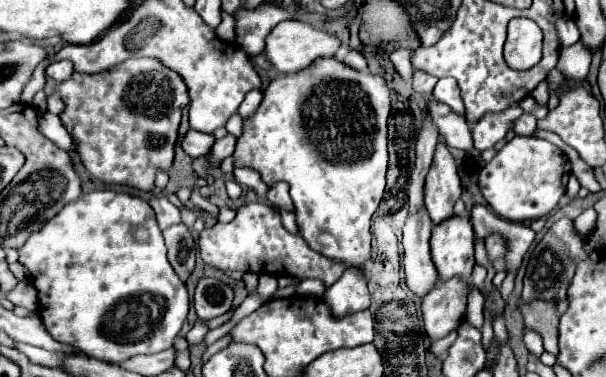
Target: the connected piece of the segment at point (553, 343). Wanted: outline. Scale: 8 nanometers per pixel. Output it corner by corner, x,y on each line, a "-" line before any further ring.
536,301
534,305
522,305
520,311
524,317
524,323
538,333
542,333
544,349
558,357
558,315
556,305
542,305
542,301

